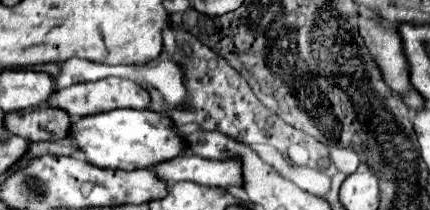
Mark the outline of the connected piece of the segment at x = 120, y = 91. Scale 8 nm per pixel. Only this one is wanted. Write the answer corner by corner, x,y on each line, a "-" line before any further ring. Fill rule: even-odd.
103,78
97,82
87,82
87,84
73,84
63,90
55,90
49,96
49,102
45,102
49,108
59,108
65,110
71,118
81,118
81,116
91,116
99,112
109,112
117,108
135,108
135,110
145,110
149,106
149,92
135,84
133,80
123,80
123,78

